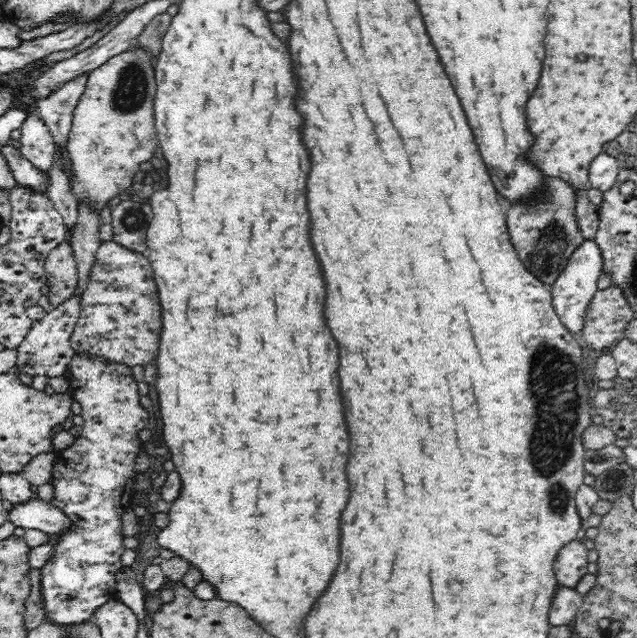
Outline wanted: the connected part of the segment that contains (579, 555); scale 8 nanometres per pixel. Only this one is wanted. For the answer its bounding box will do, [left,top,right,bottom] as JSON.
[554,538,588,588]

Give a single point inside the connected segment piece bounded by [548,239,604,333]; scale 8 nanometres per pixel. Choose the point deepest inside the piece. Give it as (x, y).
(574, 287)

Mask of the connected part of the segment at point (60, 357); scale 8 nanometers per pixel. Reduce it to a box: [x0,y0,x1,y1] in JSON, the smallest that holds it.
[13,296,81,379]

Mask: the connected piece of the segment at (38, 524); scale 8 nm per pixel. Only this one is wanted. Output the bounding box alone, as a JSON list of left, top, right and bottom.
[8,499,73,535]

